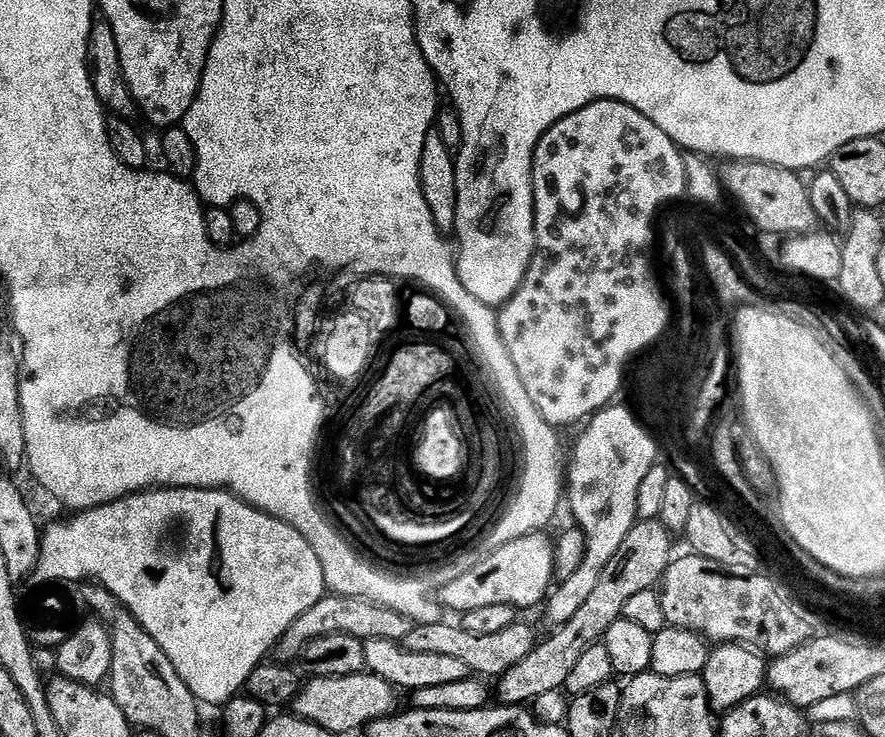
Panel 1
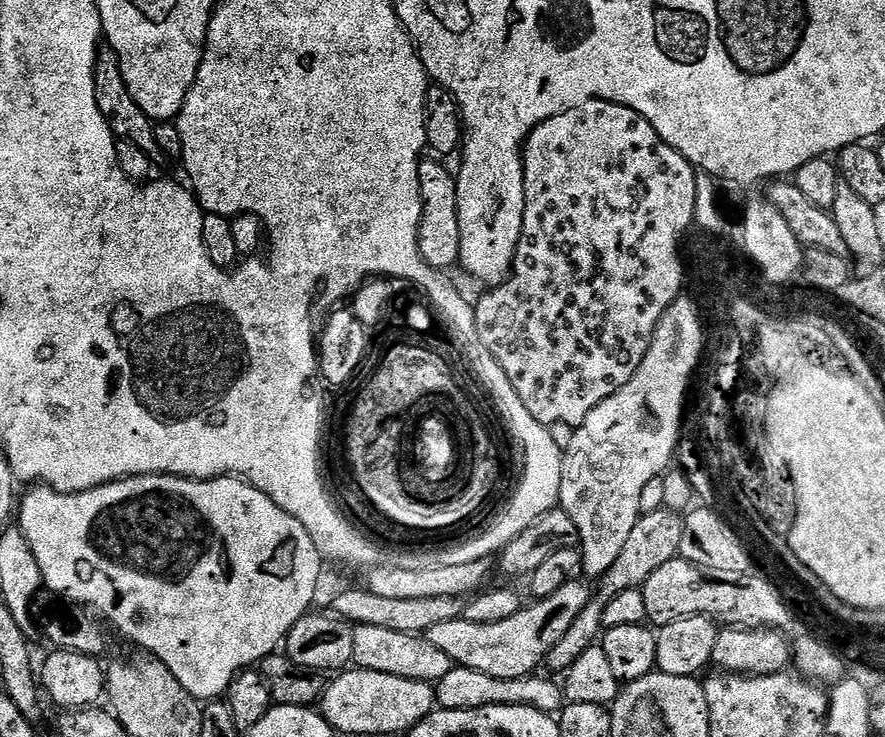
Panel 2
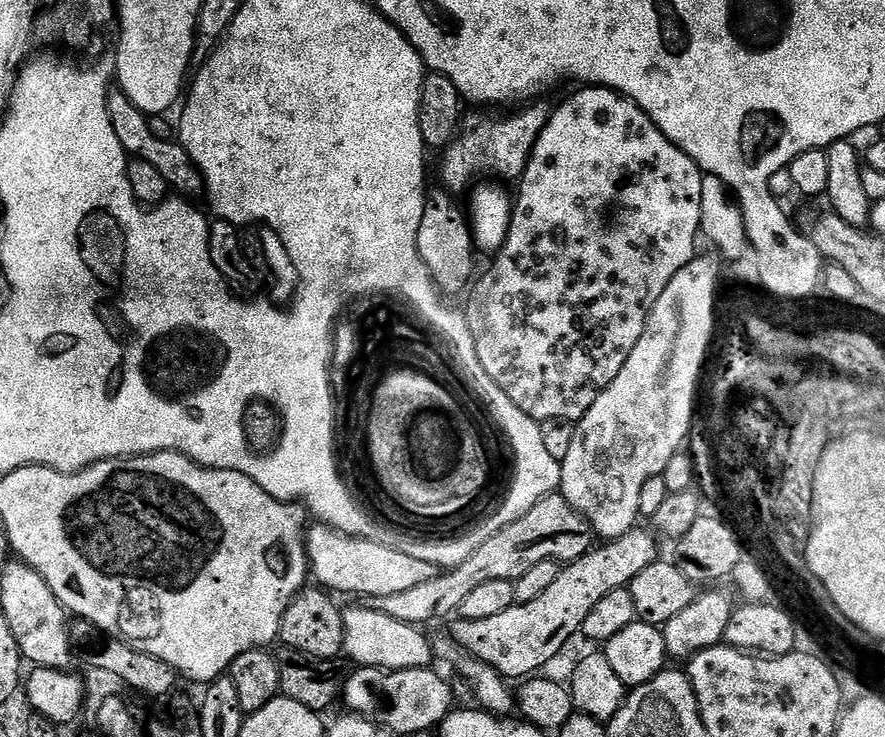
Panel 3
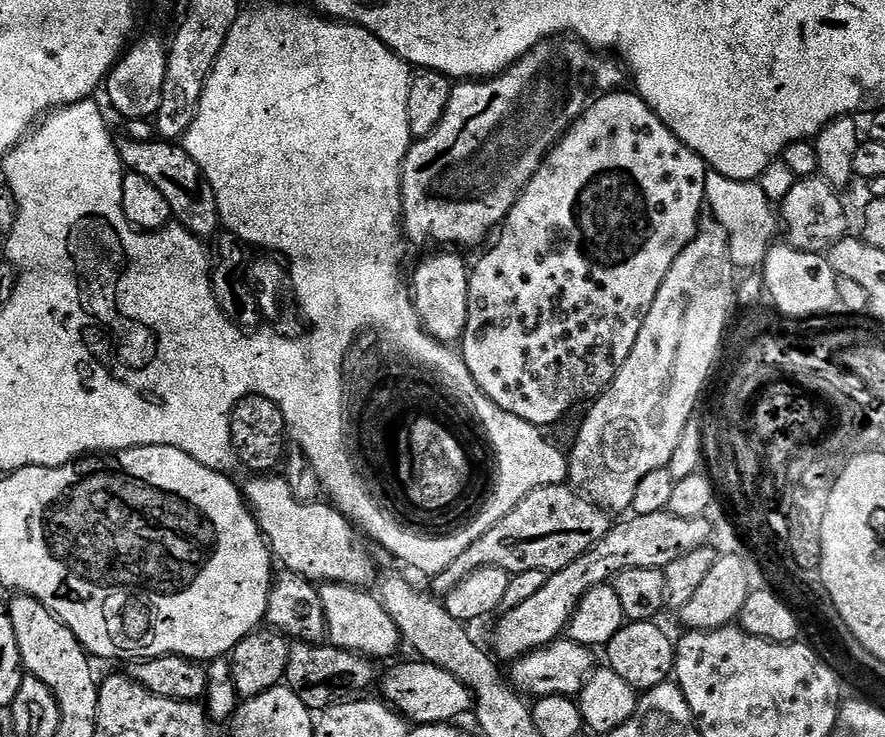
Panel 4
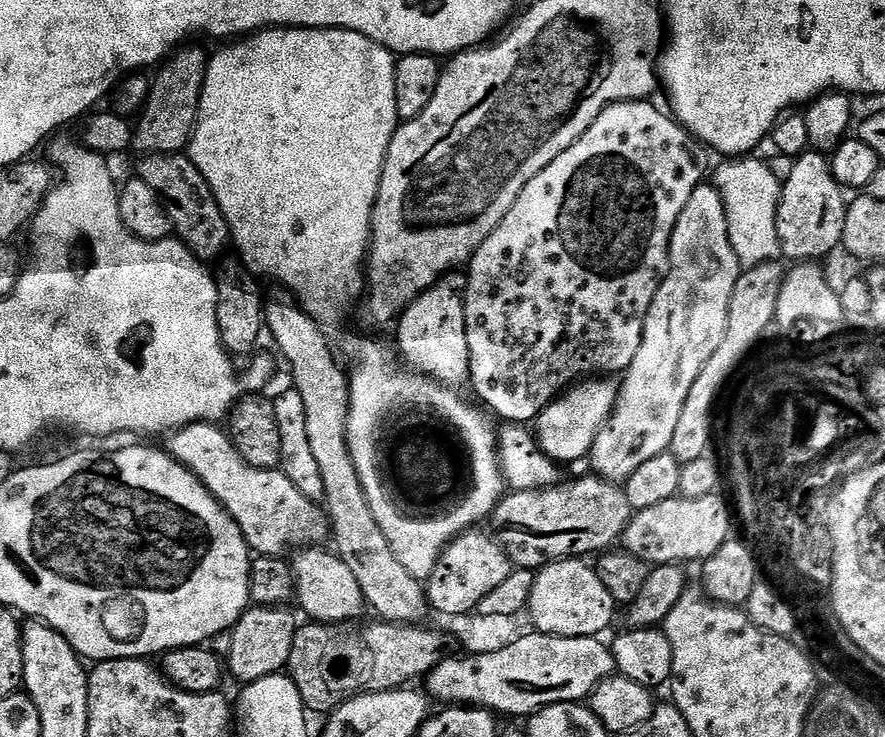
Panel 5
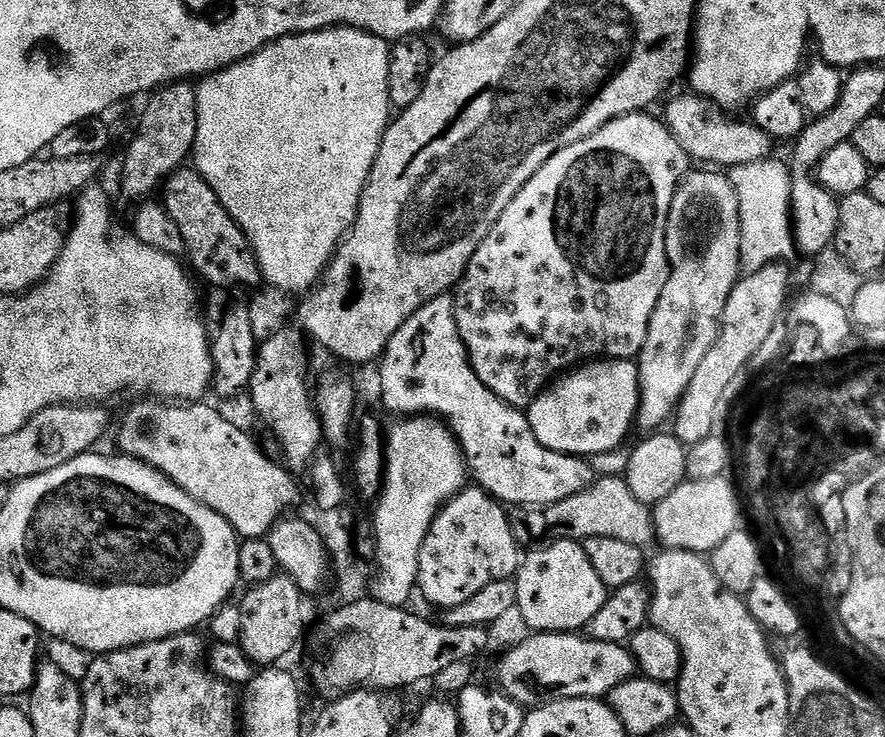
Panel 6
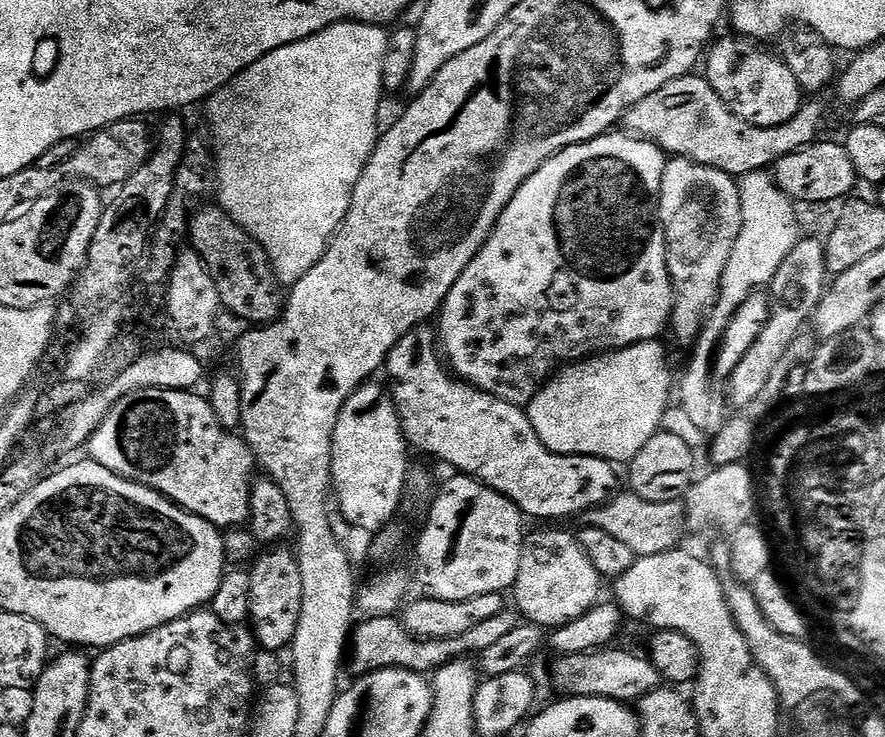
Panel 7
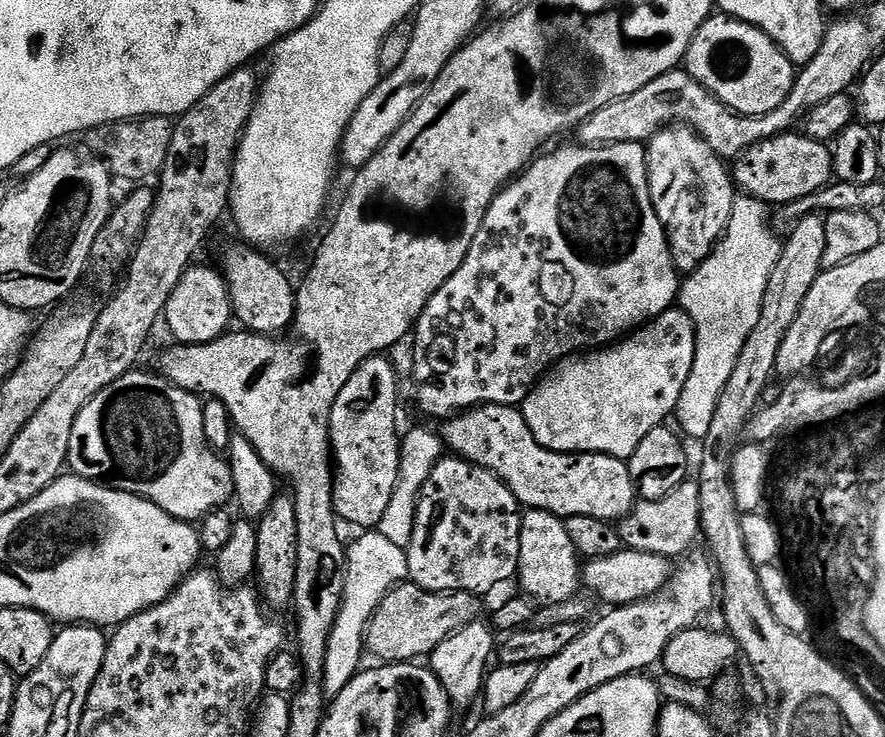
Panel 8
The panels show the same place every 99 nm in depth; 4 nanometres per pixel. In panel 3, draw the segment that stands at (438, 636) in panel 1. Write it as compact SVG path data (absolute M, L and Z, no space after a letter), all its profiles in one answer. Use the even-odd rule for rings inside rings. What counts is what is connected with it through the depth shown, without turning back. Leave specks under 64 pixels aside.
M637 526L616 540L593 547L582 558L565 563L558 578L543 594L538 594L534 602L516 604L502 610L502 614L494 614L494 618L453 619L451 638L458 647L509 681L520 682L535 677L539 673L536 671L546 667L567 646L568 639L583 629L586 614L590 614L610 590L627 588L642 570L646 570L646 566L656 563L657 537L645 528Z

